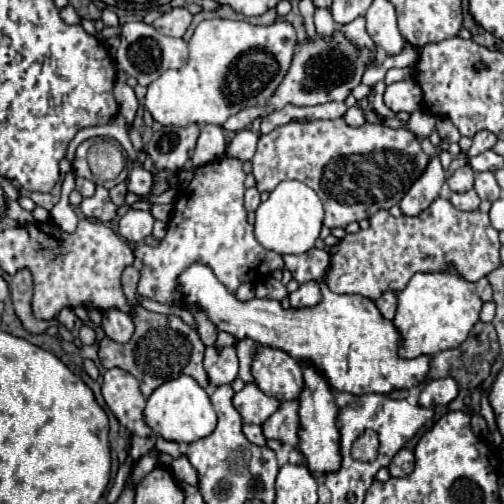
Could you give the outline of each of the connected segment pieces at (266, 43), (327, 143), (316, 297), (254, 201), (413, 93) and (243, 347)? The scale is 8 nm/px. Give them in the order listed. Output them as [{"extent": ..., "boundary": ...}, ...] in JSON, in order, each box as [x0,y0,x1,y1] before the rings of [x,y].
[{"extent":[146,20,296,126],"boundary":[[[202,20],[190,40],[190,60],[180,70],[168,70],[148,86],[146,110],[164,126],[218,124],[246,106],[266,102],[290,68],[296,30],[288,20],[256,26],[246,20]]]},{"extent":[252,118,428,228],"boundary":[[[338,118],[288,122],[270,134],[262,134],[252,158],[252,174],[260,192],[272,192],[282,180],[304,182],[324,204],[324,226],[346,228],[350,222],[398,204],[426,164],[428,156],[422,152],[420,140],[408,130],[376,124],[352,128]]]},{"extent":[290,280,322,308],"boundary":[[[316,280],[300,284],[300,288],[290,294],[290,304],[292,304],[294,308],[316,306],[320,300],[322,300],[322,294],[320,294],[320,286],[318,286]]]},{"extent":[244,188,260,212],"boundary":[[[248,188],[246,196],[244,196],[244,208],[248,212],[256,212],[258,206],[260,206],[260,192],[256,188]]]},{"extent":[384,80,422,114],"boundary":[[[414,80],[406,82],[394,82],[386,86],[384,92],[384,104],[392,112],[408,112],[412,114],[422,106],[422,90]]]},{"extent":[236,340,254,382],"boundary":[[[252,340],[236,342],[236,352],[238,352],[238,360],[240,360],[240,374],[238,376],[244,382],[252,382],[252,348],[254,348]]]}]

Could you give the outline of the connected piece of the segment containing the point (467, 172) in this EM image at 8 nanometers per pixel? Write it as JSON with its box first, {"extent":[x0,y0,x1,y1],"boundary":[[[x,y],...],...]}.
{"extent":[446,166,476,192],"boundary":[[[462,166],[446,182],[448,182],[448,186],[450,186],[452,192],[468,192],[474,186],[474,176],[476,174],[472,172],[470,166]]]}

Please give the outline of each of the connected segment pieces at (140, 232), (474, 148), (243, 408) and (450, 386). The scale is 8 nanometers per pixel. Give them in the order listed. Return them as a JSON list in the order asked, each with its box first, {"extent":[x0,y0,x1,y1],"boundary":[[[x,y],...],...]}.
[{"extent":[118,208,154,242],"boundary":[[[130,208],[118,222],[118,232],[122,238],[126,238],[128,242],[140,242],[146,236],[152,234],[152,226],[154,226],[154,218],[150,212],[144,210],[134,210]]]},{"extent":[468,130,496,156],"boundary":[[[484,130],[484,132],[478,132],[478,134],[474,136],[474,142],[472,142],[468,154],[470,154],[470,156],[482,154],[482,152],[486,152],[486,150],[492,150],[494,144],[496,144],[496,136],[494,136],[492,132],[486,132],[486,130]]]},{"extent":[232,384,280,424],"boundary":[[[246,384],[240,392],[236,392],[232,402],[246,424],[264,424],[264,420],[268,420],[268,416],[272,416],[272,412],[280,406],[280,402],[272,400],[272,396],[264,396],[256,384]]]},{"extent":[422,376,458,408],"boundary":[[[450,376],[448,378],[438,378],[438,380],[432,380],[428,382],[424,388],[422,388],[422,406],[424,408],[434,408],[434,406],[446,406],[450,404],[458,394],[458,384],[456,380],[452,380]]]}]

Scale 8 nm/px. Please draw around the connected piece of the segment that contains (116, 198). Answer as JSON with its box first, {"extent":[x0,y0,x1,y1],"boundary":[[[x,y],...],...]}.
{"extent":[110,182,128,206],"boundary":[[[120,182],[118,186],[114,186],[114,188],[110,190],[110,198],[112,198],[112,202],[114,202],[116,206],[124,206],[126,194],[128,194],[128,186],[126,186],[126,182]]]}

